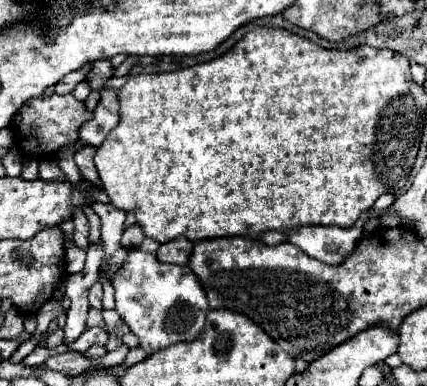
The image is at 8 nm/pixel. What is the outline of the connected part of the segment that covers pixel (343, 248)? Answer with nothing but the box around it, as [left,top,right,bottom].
[287,210,370,265]

